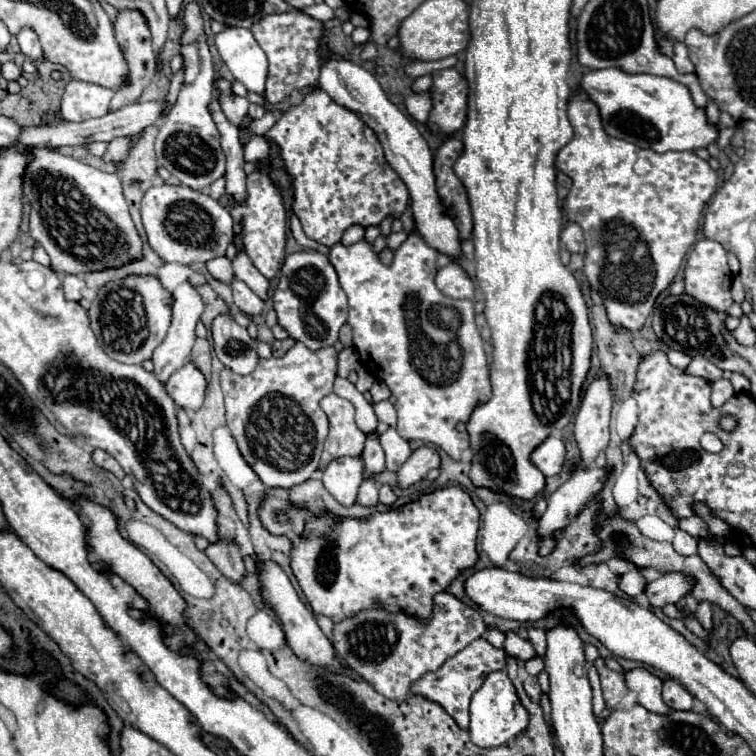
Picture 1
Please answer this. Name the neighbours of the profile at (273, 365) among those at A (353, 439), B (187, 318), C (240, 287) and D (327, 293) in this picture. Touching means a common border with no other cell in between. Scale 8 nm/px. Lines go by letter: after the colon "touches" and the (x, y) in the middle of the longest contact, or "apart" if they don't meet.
A: touches (327, 431)
B: apart
C: apart
D: touches (313, 349)

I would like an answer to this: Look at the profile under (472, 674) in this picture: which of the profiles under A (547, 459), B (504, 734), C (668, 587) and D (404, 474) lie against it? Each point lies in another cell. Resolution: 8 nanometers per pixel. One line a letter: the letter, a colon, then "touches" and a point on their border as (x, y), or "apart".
A: apart
B: touches (476, 691)
C: apart
D: apart

